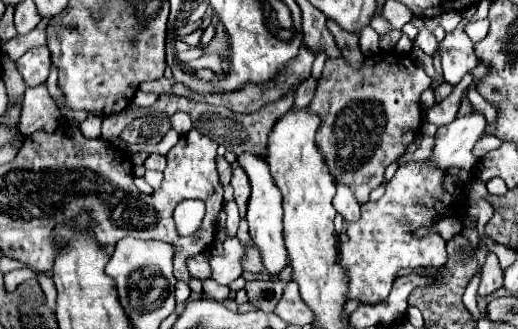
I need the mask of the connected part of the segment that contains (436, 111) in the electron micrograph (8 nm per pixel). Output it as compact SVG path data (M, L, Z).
M462 88L452 90L452 94L450 94L446 100L442 100L440 104L434 104L434 106L428 110L426 120L432 122L432 124L436 124L436 126L444 126L444 124L452 122L454 116L456 116L460 98L462 98Z

